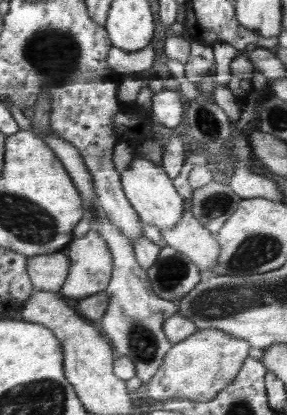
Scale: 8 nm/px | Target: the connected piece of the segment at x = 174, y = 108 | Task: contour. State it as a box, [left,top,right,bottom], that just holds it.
[149,89,184,129]

